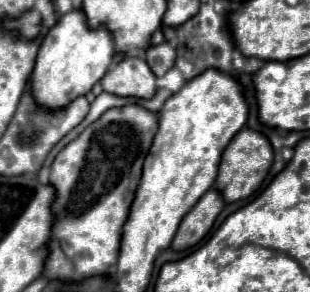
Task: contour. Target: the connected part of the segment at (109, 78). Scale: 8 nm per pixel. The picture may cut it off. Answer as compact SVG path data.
M125 57L115 67L111 67L101 85L107 93L119 97L137 97L137 99L151 99L157 91L157 77L153 75L151 67L141 57Z

